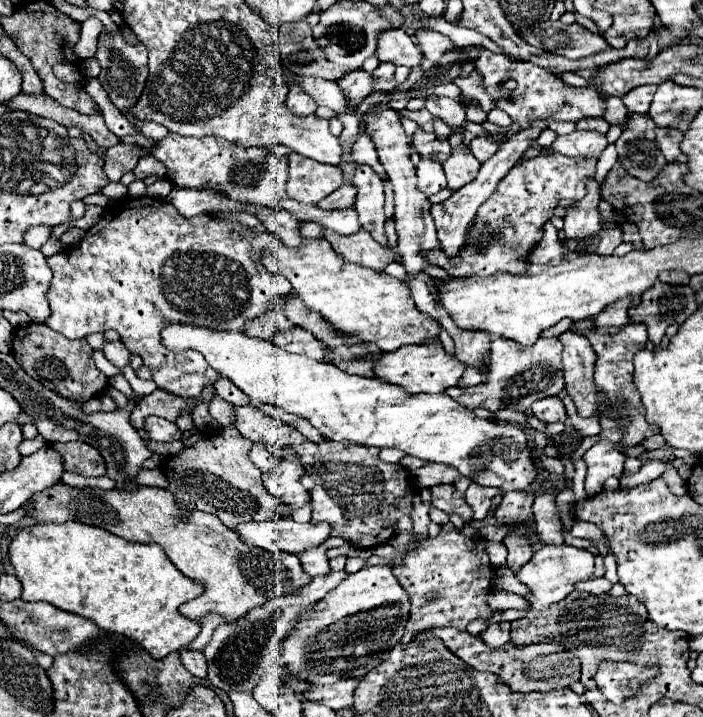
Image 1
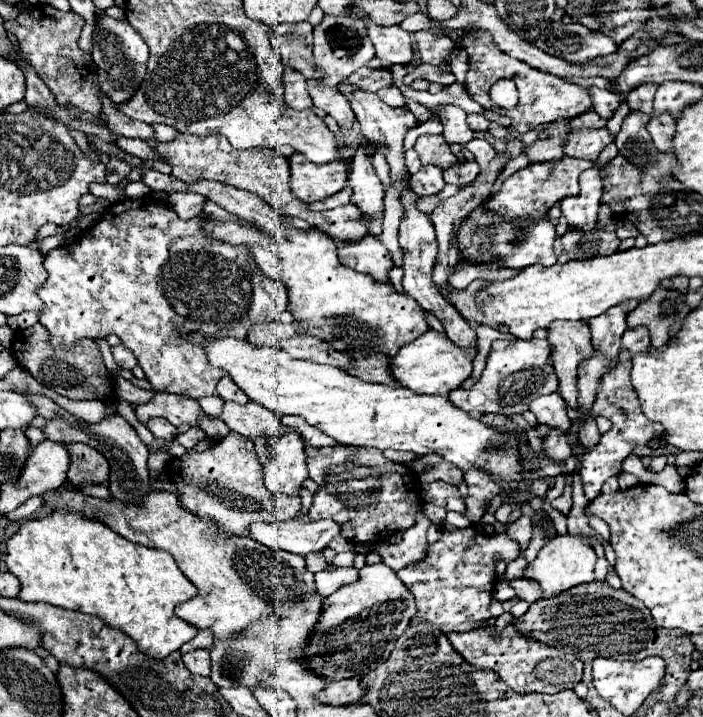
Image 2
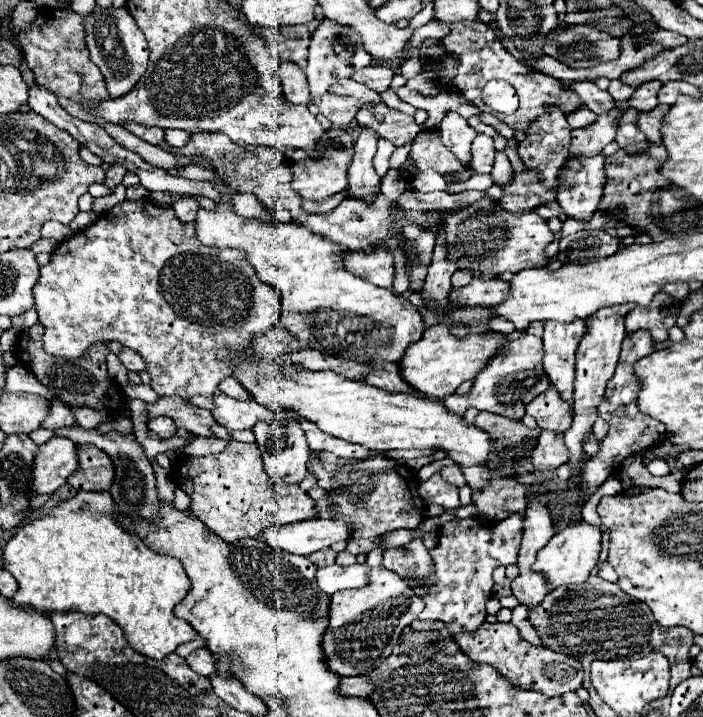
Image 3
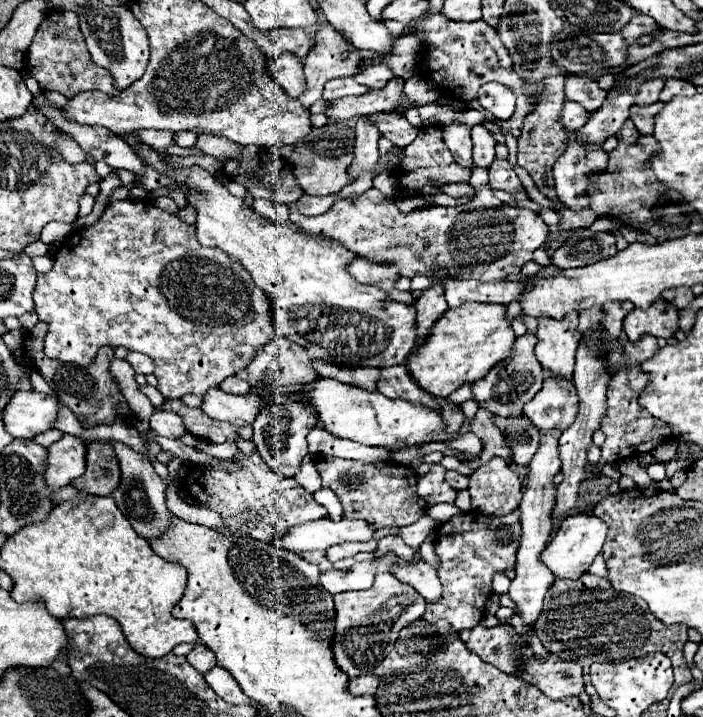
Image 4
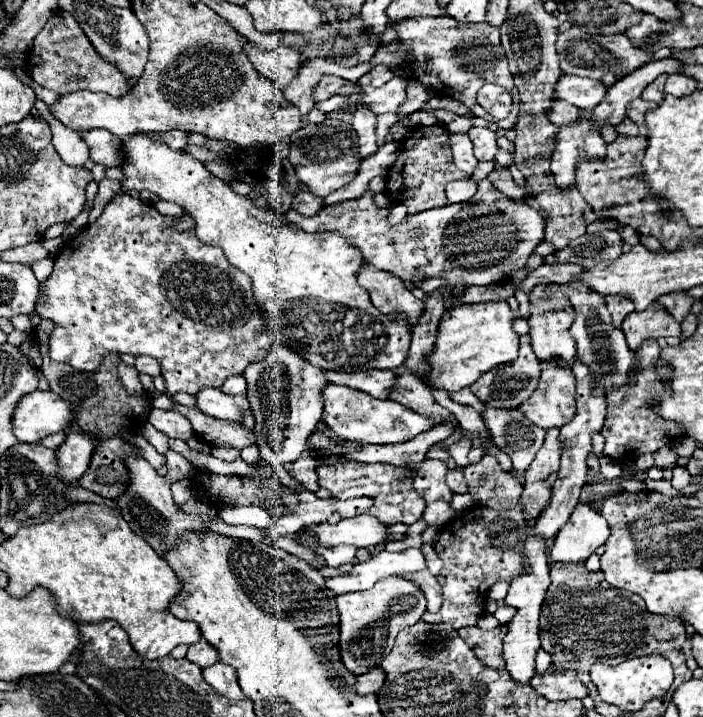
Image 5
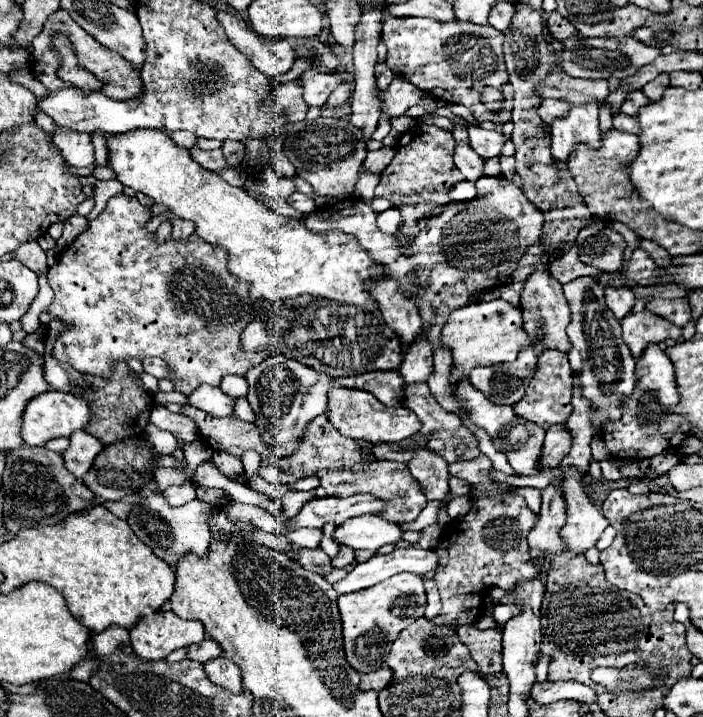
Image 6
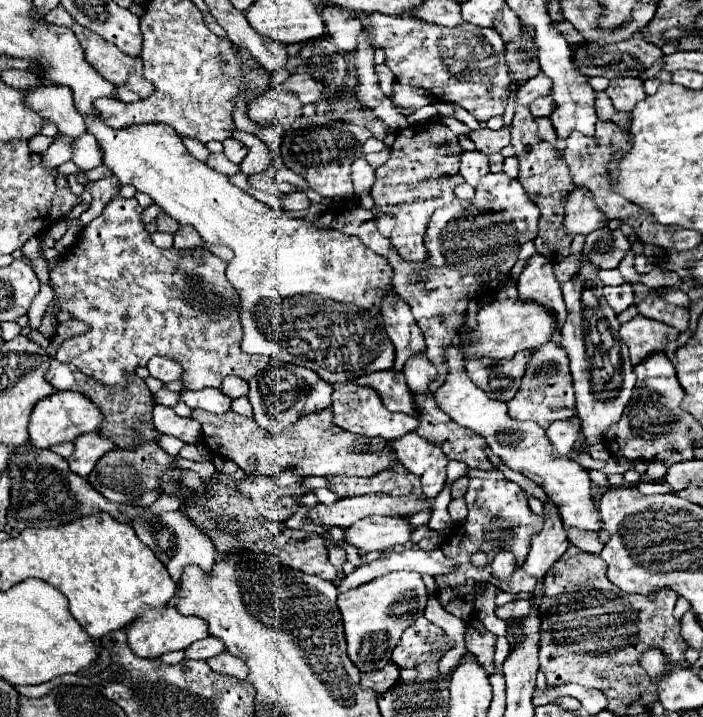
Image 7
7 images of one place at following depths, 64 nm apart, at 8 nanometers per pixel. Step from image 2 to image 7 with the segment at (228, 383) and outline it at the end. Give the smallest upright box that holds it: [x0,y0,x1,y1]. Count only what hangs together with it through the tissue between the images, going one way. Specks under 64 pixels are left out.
[220,376,248,398]

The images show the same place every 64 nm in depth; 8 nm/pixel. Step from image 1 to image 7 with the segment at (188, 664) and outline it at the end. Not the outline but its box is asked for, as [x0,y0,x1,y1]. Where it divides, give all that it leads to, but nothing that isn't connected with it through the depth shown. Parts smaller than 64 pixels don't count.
[186,636,224,660]

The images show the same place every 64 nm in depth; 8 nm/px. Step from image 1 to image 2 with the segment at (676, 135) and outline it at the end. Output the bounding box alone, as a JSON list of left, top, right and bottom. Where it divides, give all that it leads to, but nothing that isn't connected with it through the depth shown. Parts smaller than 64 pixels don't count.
[648,114,676,152]

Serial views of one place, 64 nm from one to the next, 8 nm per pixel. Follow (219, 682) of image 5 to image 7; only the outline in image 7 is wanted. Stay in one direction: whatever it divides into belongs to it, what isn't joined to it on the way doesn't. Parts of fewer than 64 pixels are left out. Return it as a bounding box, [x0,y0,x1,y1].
[206,652,248,682]

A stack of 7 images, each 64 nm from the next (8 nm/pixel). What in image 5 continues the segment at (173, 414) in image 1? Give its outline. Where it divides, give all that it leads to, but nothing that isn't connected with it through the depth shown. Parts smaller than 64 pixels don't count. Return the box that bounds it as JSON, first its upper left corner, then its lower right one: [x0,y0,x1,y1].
[174,402,256,450]

